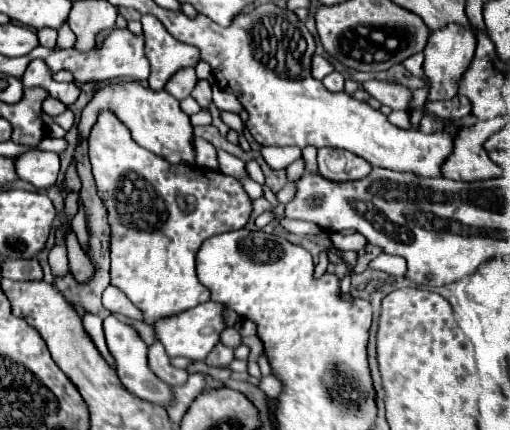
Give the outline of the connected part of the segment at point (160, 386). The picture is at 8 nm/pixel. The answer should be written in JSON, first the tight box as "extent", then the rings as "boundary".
{"extent":[103,315,173,405],"boundary":[[[109,315],[105,321],[103,321],[103,331],[105,331],[105,339],[107,339],[107,347],[109,347],[109,353],[113,355],[115,359],[115,367],[117,367],[117,375],[121,379],[121,383],[137,397],[149,401],[149,403],[155,403],[155,405],[171,405],[173,403],[173,391],[171,391],[171,385],[163,383],[147,365],[147,345],[145,341],[139,337],[139,333],[121,323],[119,319],[115,319],[113,315]]]}

